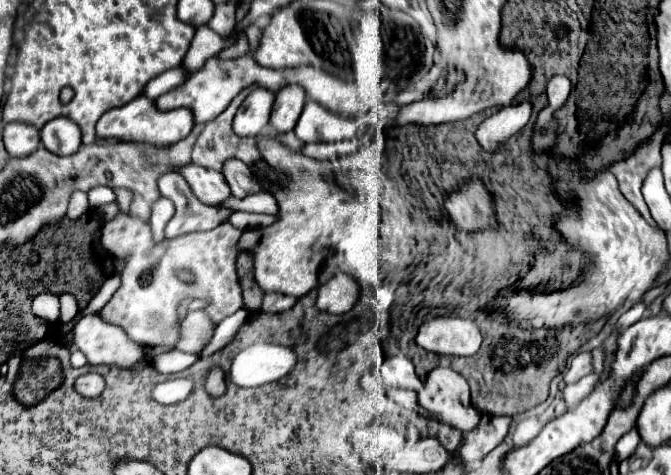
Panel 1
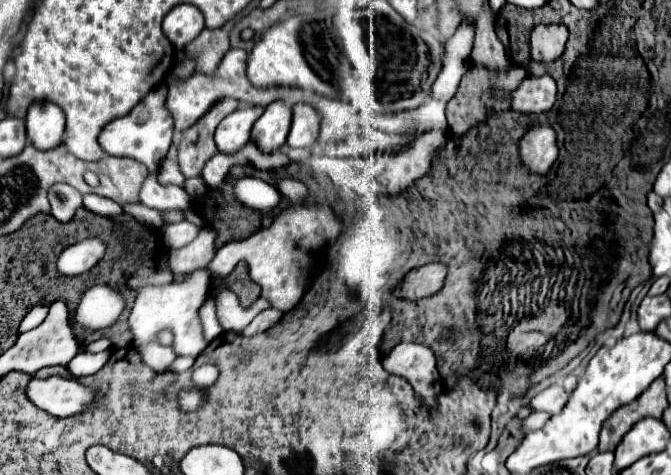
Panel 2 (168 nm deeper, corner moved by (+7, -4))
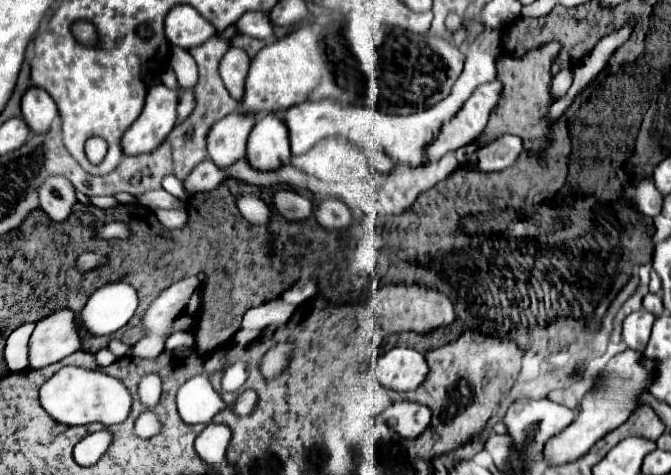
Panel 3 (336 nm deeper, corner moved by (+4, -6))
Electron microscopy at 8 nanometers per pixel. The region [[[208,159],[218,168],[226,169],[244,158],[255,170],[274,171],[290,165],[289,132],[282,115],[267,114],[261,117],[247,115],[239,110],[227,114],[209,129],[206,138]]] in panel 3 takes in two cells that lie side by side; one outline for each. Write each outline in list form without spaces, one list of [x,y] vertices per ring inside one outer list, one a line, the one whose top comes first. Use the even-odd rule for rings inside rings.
[[[238,110],[215,122],[206,138],[208,159],[222,169],[243,159],[246,156],[248,136],[257,117]]]
[[[282,115],[257,117],[246,144],[247,162],[260,171],[274,171],[290,165],[289,132]]]

